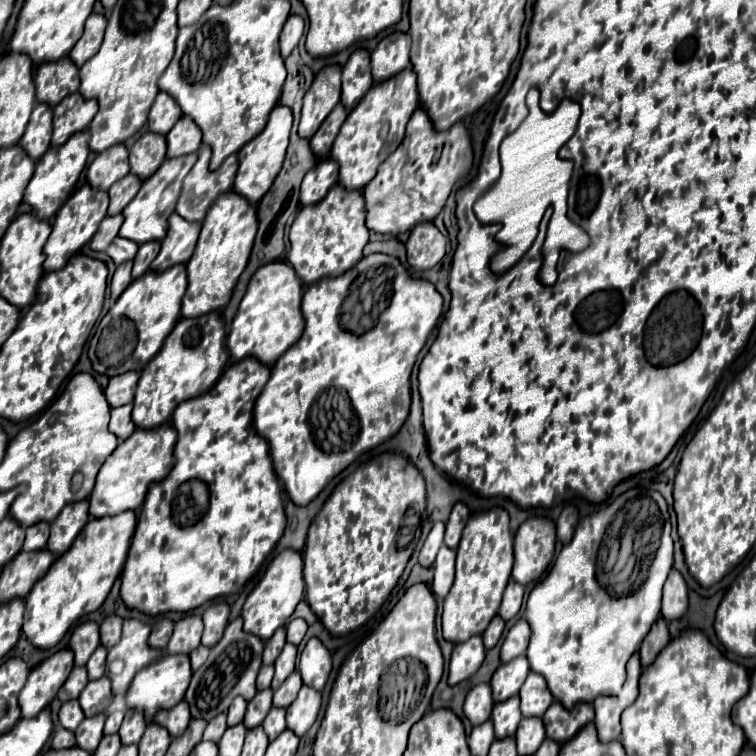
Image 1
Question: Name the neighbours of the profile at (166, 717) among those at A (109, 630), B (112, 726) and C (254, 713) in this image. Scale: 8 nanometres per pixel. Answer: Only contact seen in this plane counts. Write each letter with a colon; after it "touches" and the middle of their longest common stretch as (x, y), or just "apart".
A: apart
B: apart
C: apart

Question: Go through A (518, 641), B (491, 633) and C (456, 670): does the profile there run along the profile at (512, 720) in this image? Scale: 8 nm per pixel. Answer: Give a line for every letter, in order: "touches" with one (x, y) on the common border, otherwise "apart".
A: apart
B: apart
C: apart

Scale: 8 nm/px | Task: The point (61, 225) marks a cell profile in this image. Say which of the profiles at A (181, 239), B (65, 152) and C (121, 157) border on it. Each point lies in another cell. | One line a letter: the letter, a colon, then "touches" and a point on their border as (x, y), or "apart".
A: apart
B: touches (64, 203)
C: touches (96, 188)

